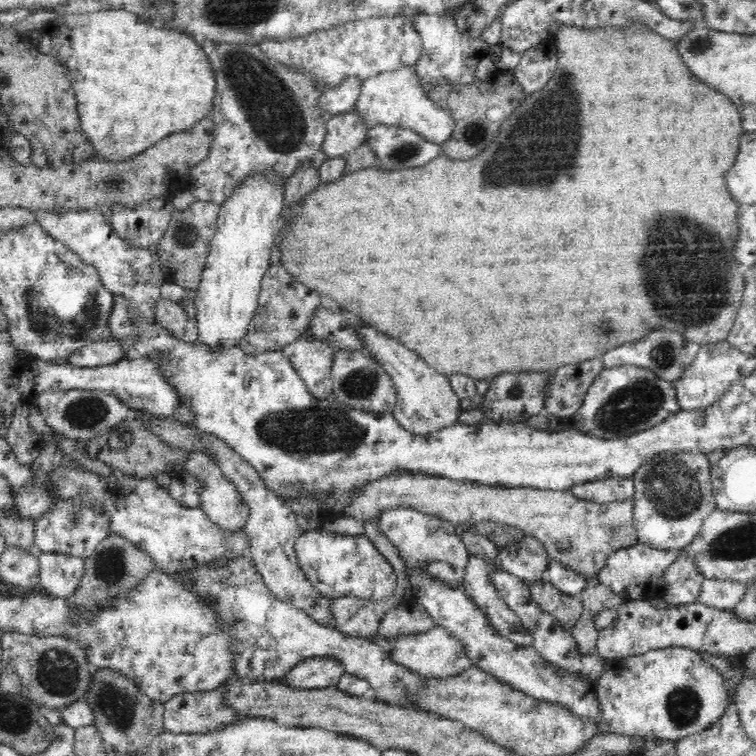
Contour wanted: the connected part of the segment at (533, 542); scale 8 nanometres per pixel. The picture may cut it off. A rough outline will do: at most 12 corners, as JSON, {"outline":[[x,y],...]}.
{"outline":[[534,536],[496,555],[501,570],[530,584],[542,582],[552,562]]}

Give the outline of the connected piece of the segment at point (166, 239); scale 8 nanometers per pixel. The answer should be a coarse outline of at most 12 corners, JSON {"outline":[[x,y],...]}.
{"outline":[[219,205],[172,211],[156,245],[165,282],[199,287]]}

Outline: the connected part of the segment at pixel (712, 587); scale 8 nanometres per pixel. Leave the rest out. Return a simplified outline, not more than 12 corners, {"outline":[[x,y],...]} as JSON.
{"outline":[[705,578],[699,599],[730,609],[746,592],[732,578]]}

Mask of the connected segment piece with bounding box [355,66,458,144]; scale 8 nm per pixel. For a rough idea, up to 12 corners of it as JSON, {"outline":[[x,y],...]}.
{"outline":[[416,66],[364,79],[355,108],[445,143],[457,115]]}

